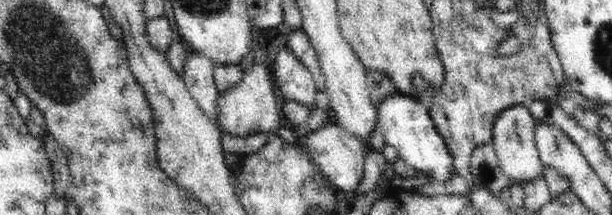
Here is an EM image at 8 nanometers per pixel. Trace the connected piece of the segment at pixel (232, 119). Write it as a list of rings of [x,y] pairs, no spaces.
[[[254,63],[245,70],[245,78],[227,92],[220,93],[218,98],[219,123],[222,133],[228,133],[239,139],[247,139],[253,135],[276,133],[282,118],[277,102],[276,86],[273,84],[270,69],[262,63]]]

